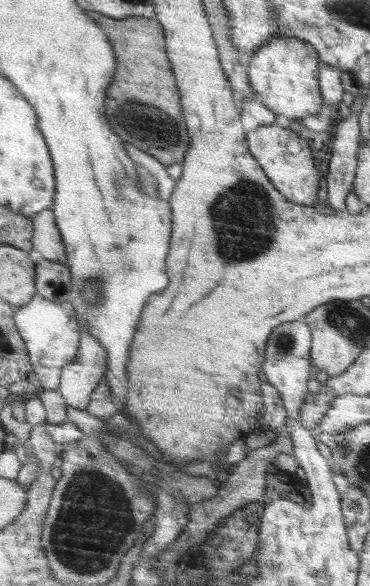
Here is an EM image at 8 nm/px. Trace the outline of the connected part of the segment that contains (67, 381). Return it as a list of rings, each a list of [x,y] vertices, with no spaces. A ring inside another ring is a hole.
[[[82,331],[82,346],[75,362],[63,370],[61,392],[70,406],[88,410],[97,387],[109,371],[109,353],[99,339]]]

